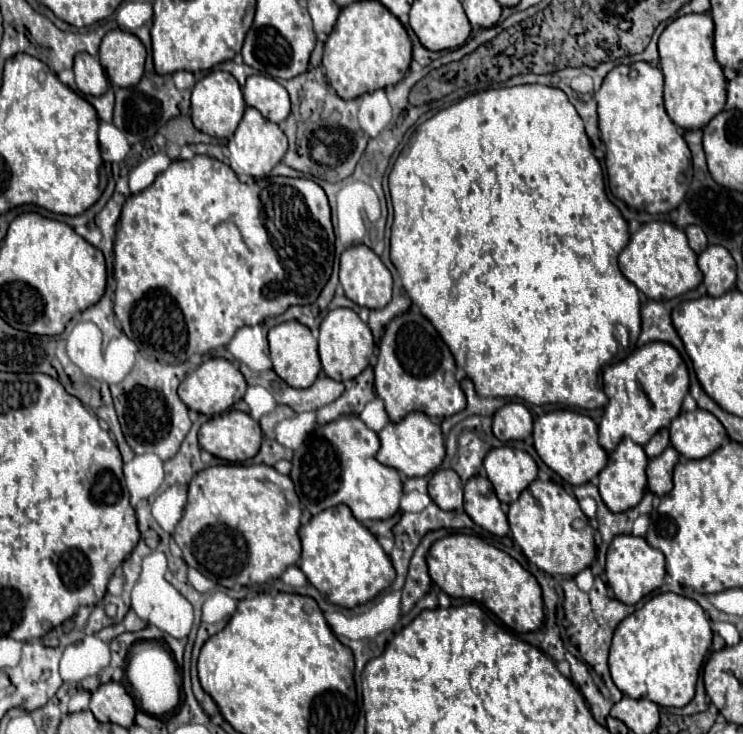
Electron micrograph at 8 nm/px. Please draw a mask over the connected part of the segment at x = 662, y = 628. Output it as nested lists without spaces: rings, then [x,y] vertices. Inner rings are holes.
[[[677,593],[655,595],[615,629],[609,650],[613,683],[631,699],[647,697],[661,707],[685,707],[695,695],[699,669],[711,649],[711,639],[709,617],[697,601]]]

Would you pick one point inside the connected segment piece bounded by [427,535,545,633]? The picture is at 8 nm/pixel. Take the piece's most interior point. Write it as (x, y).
(463, 566)

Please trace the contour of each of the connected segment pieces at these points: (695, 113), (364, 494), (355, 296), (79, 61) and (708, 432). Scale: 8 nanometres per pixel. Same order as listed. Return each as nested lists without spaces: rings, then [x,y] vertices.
[[[689,13],[673,19],[659,37],[661,71],[665,75],[665,109],[683,129],[701,129],[725,107],[725,75],[713,53],[713,19],[709,13]]]
[[[341,415],[325,425],[317,425],[293,453],[289,477],[295,483],[301,507],[317,515],[329,507],[345,503],[359,521],[389,519],[399,511],[403,485],[399,471],[381,465],[375,455],[379,437],[357,415]]]
[[[353,245],[341,253],[339,281],[345,295],[359,307],[381,309],[391,301],[393,277],[367,245]]]
[[[85,51],[77,53],[73,71],[75,71],[75,85],[81,93],[103,95],[109,89],[109,79],[97,57],[91,57]]]
[[[705,409],[681,411],[681,415],[673,419],[669,431],[671,445],[687,459],[703,459],[711,455],[727,437],[719,419]]]

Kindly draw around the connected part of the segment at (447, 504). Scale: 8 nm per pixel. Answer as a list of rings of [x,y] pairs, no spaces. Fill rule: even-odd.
[[[439,469],[429,481],[429,497],[443,511],[453,511],[463,507],[463,487],[461,479],[453,469]]]

